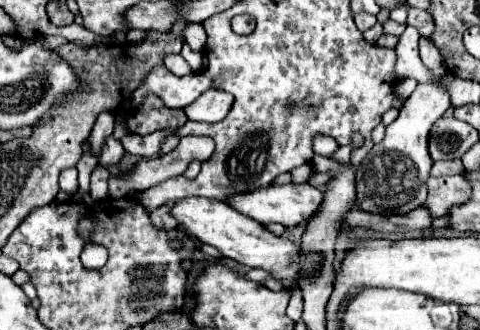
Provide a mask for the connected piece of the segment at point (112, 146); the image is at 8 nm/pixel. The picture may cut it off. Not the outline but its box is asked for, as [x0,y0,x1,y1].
[100,137,124,169]

